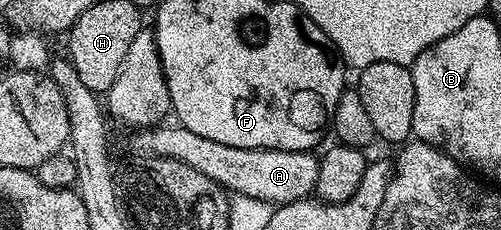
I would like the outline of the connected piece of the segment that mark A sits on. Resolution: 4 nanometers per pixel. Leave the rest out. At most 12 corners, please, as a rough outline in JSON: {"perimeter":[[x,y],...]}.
{"perimeter":[[179,123],[133,132],[133,154],[181,161],[233,194],[305,200],[315,152],[226,147]]}

